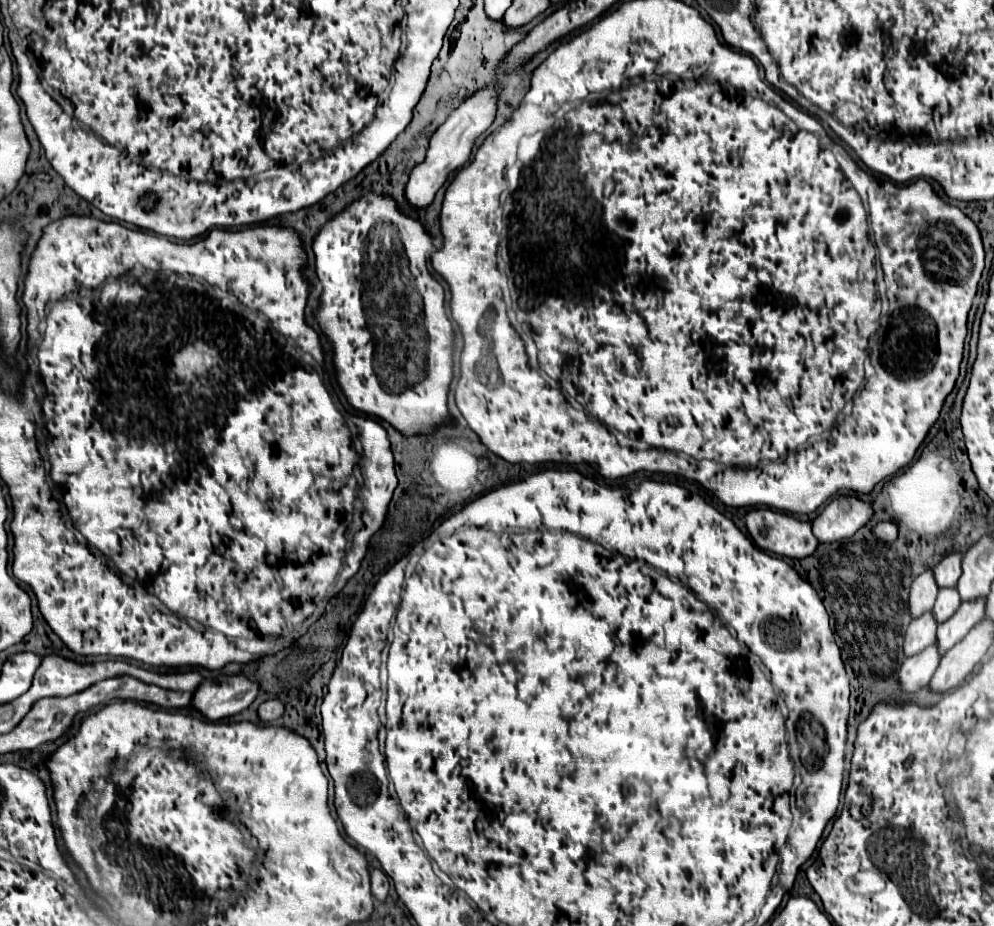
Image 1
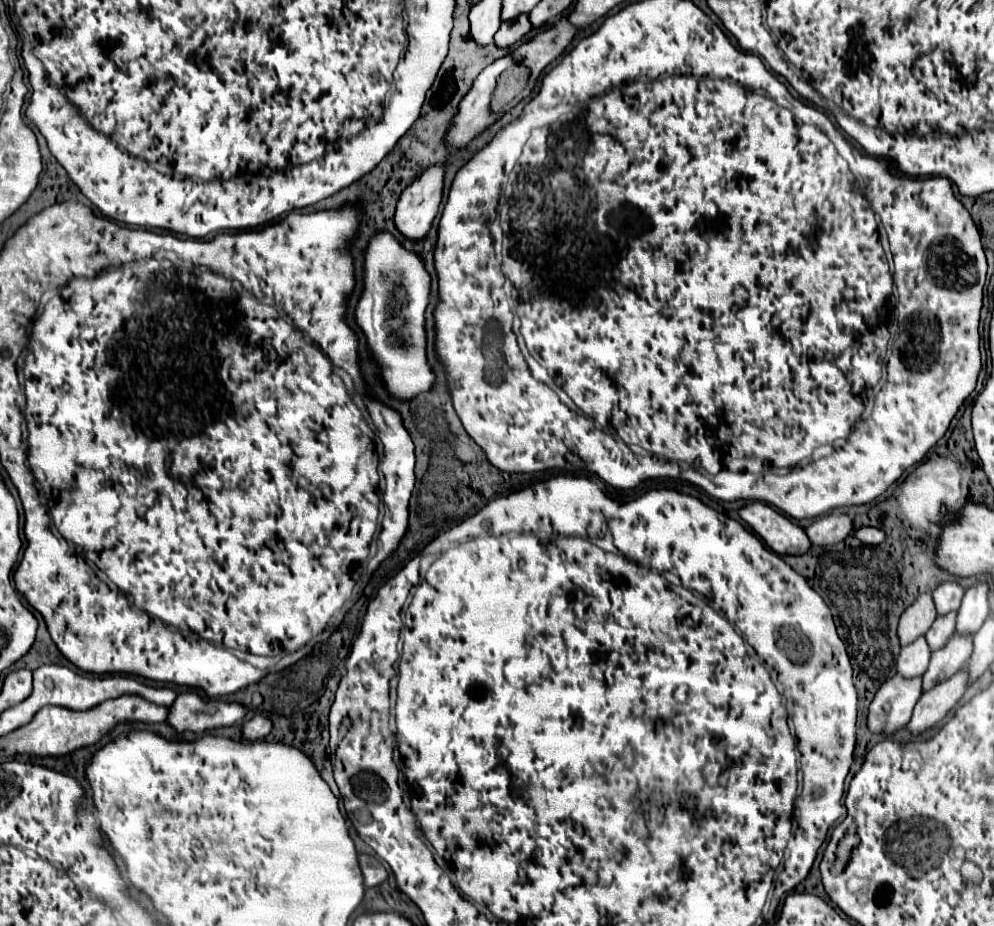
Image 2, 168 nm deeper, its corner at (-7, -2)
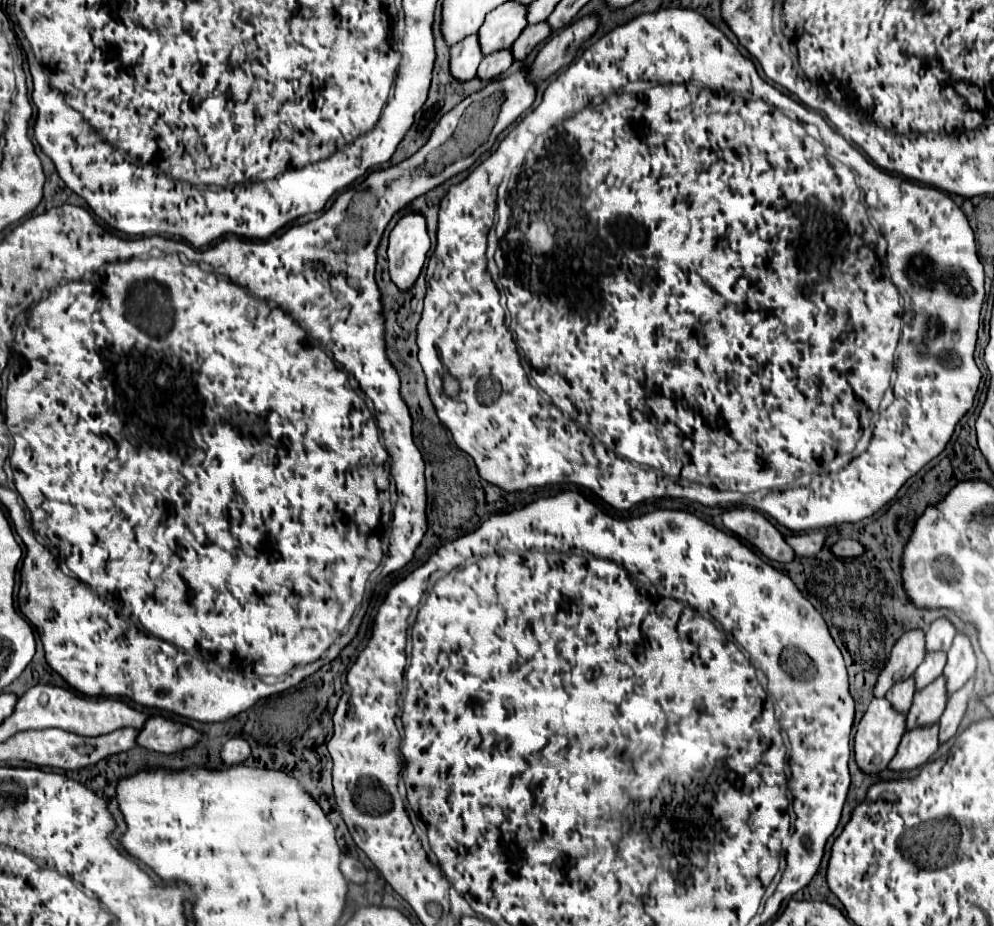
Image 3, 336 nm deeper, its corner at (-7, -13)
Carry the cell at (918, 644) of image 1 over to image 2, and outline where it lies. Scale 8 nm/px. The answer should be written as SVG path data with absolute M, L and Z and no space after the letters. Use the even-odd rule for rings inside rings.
M919 636L913 644L905 646L897 658L897 670L901 676L921 676L929 666L931 652L925 636Z

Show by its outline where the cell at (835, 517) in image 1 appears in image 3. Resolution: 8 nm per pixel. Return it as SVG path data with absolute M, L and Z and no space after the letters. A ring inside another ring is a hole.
M821 531L785 537L785 541L793 549L795 557L813 557L813 555L817 555L823 547L823 539L825 539L825 535Z

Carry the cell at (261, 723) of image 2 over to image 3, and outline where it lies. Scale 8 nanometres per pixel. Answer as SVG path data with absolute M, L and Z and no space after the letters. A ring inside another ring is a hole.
M229 739L223 747L221 747L221 761L225 767L233 767L243 763L247 757L251 755L249 743L245 739Z

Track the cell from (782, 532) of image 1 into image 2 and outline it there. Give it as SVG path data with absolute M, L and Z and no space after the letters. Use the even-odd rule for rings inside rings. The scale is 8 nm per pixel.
M753 502L739 510L739 516L765 540L765 544L779 556L799 556L811 548L805 530L793 524L787 516L767 504Z

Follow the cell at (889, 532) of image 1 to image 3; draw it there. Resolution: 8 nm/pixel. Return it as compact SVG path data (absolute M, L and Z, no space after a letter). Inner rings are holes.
M841 539L835 545L831 545L831 553L835 557L841 557L841 559L857 557L863 553L863 545L859 541L853 541L853 539Z

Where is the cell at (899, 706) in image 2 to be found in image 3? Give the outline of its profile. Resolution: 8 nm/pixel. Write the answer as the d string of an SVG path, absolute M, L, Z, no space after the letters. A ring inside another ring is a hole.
M873 699L867 713L863 715L863 719L857 727L857 735L855 735L853 753L855 753L855 761L857 761L859 769L867 775L881 773L889 765L893 755L897 753L897 747L899 747L903 733L905 733L905 715L897 713L889 705L887 699Z

